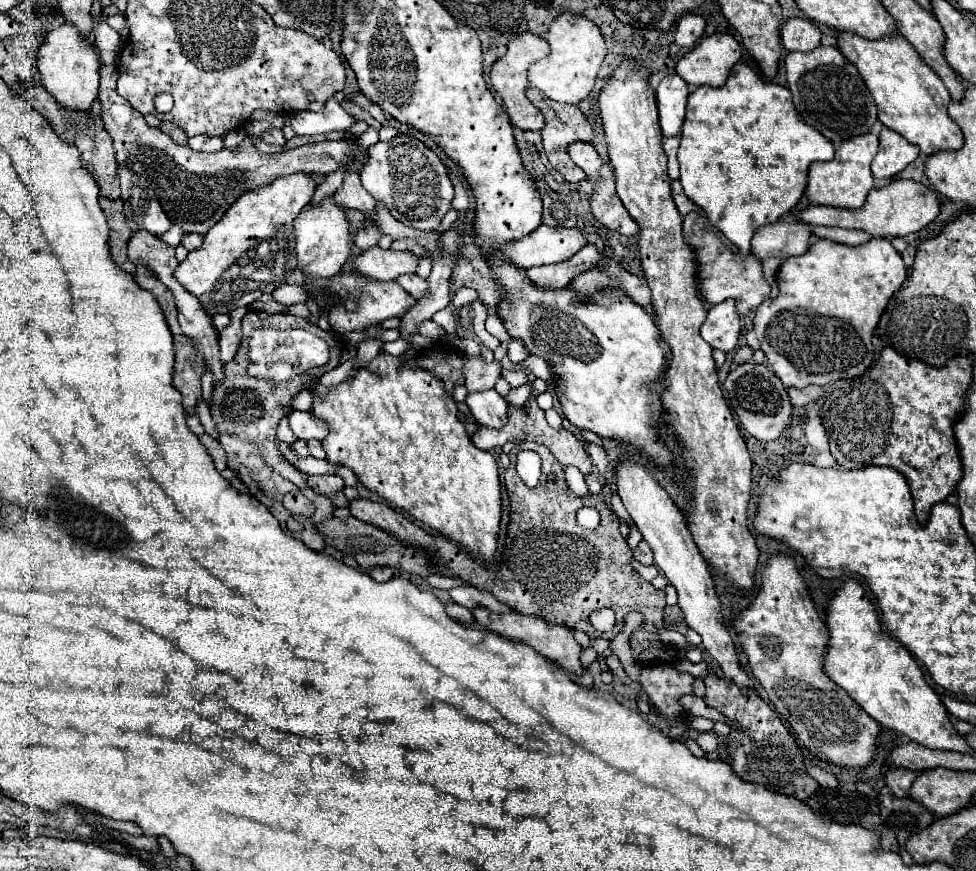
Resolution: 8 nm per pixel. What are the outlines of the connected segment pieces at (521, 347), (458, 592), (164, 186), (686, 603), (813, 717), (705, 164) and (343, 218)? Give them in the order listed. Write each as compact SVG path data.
M511 338L507 342L507 354L509 354L509 360L511 362L521 362L521 360L525 360L529 356L525 344L519 338Z
M457 586L457 588L451 588L449 590L449 596L453 602L461 604L461 606L467 606L467 608L475 608L475 606L485 606L489 608L491 612L507 612L509 606L501 604L493 594L489 592L483 592L483 590L477 590L475 586Z
M101 64L101 86L99 86L99 100L101 100L101 118L105 124L105 130L113 138L113 146L117 152L119 164L129 164L129 168L141 176L147 176L157 200L161 202L165 214L169 220L183 228L183 232L195 232L205 234L221 216L227 212L227 208L247 190L265 186L273 182L275 178L289 176L295 172L307 172L307 174L333 174L341 166L345 166L345 172L361 172L365 168L365 160L369 160L369 150L359 146L357 140L323 140L315 144L307 144L295 150L285 150L283 154L265 154L259 152L253 144L253 136L261 138L265 132L265 124L271 122L271 116L275 112L263 112L257 110L247 120L247 136L245 140L233 148L233 150L219 150L213 154L193 152L189 146L175 144L167 134L163 134L159 128L147 126L141 112L133 110L131 104L121 98L115 90L117 84L117 68L115 66L103 66Z
M625 460L615 470L615 482L617 482L617 494L623 500L623 506L627 508L629 516L637 524L637 530L641 532L643 540L649 544L649 548L655 554L655 566L663 572L663 576L675 586L679 594L679 608L685 614L685 622L689 628L693 628L703 638L705 650L713 656L713 660L719 662L719 666L725 672L725 678L733 680L739 688L751 688L753 680L739 668L735 646L731 640L731 634L723 622L723 614L719 608L719 600L715 596L713 578L707 568L707 562L703 560L697 544L691 538L691 532L677 510L677 506L671 502L669 494L661 488L661 484L653 478L653 474L633 460Z
M783 552L769 556L769 560L761 566L761 586L753 596L753 602L741 614L735 616L733 628L737 632L743 652L747 654L753 676L767 690L767 696L771 704L775 704L781 720L795 730L795 734L807 746L807 750L821 760L841 764L847 768L867 766L877 750L879 724L873 718L869 718L863 712L863 708L853 704L847 692L843 692L823 672L823 654L825 654L829 632L825 628L825 622L819 618L816 606L791 556Z
M743 62L733 66L723 86L699 86L687 100L687 116L677 152L681 168L679 180L689 200L705 210L709 222L717 226L741 254L751 250L751 238L761 226L777 222L799 202L807 184L809 164L815 160L833 160L833 156L833 144L799 118L791 102L791 92L785 86L763 82Z
M325 196L317 206L307 204L293 226L297 240L297 268L309 278L335 276L351 256L351 224L347 218L347 208L337 204L335 196Z

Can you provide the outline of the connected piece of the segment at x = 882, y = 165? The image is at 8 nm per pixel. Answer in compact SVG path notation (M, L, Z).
M883 126L879 132L879 152L873 158L871 172L875 178L893 178L917 156L917 146L909 144L901 134Z

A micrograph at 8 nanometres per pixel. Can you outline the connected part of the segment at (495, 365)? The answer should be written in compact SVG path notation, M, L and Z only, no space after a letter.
M465 356L463 376L465 376L465 386L469 392L489 390L495 386L495 382L501 376L501 362L493 360L487 364L483 356Z

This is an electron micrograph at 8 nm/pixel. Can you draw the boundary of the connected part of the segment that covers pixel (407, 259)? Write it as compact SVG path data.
M373 246L355 258L353 270L369 276L371 280L395 280L401 274L415 274L417 264L419 256L411 252L383 250L379 246Z

